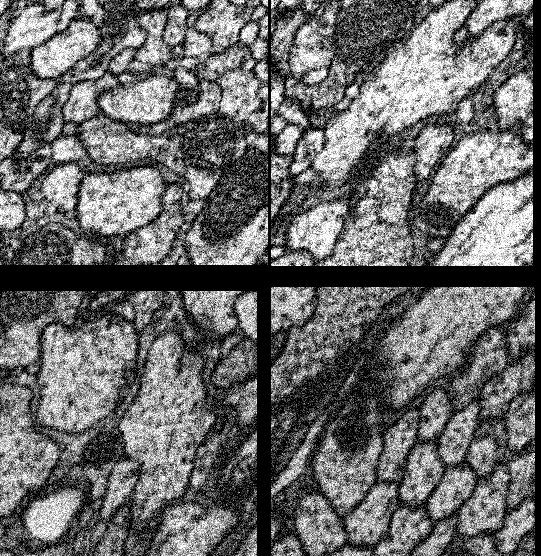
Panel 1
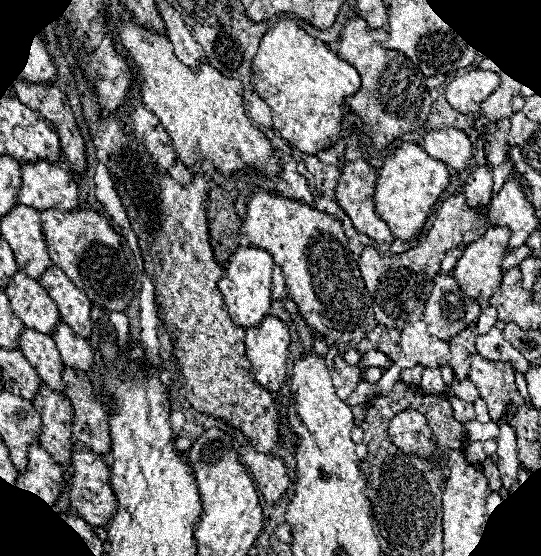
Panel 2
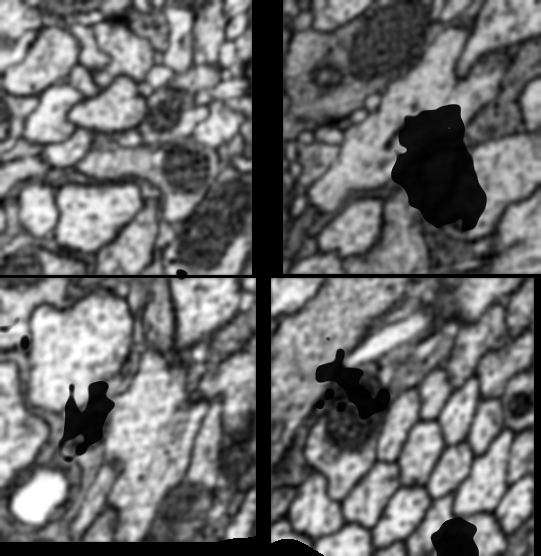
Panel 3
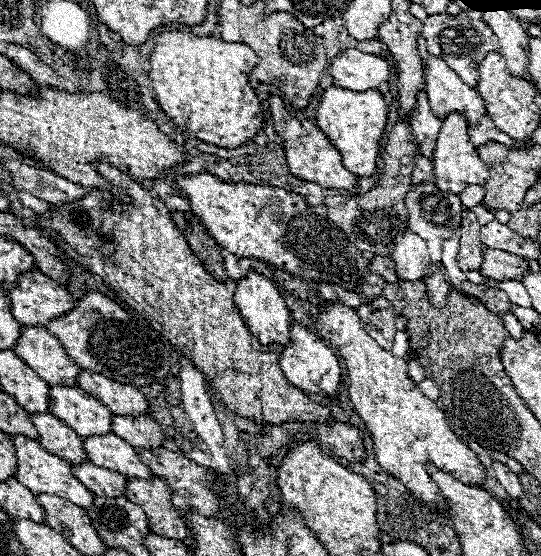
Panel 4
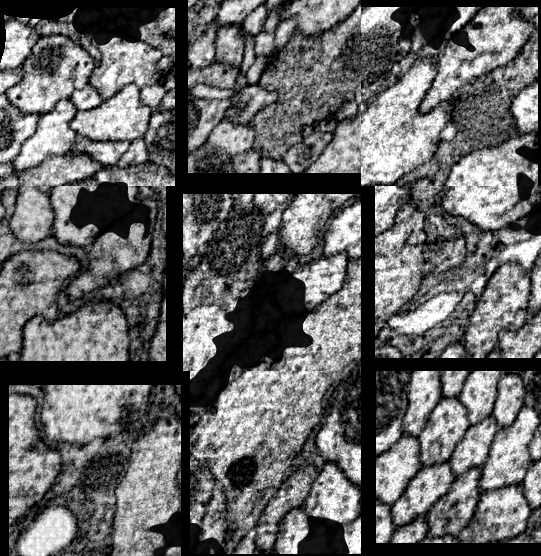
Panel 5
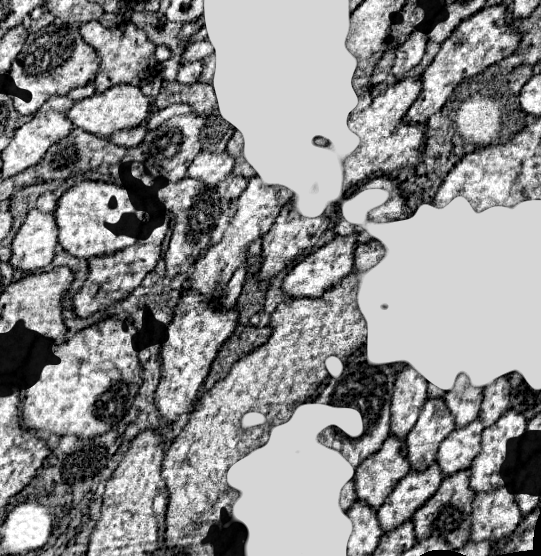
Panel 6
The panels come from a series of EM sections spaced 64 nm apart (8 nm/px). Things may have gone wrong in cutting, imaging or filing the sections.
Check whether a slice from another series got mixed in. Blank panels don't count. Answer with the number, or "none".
none

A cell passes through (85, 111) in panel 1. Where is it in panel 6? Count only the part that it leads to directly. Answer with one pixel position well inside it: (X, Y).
(49, 125)

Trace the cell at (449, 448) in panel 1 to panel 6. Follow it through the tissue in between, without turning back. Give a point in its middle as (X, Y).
(464, 397)

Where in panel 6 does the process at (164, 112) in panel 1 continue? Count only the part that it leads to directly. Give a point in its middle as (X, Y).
(122, 107)

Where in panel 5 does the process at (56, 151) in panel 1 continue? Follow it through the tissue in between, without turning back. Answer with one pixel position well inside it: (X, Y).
(107, 154)

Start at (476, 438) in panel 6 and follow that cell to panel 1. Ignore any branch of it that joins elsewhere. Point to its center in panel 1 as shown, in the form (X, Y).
(458, 486)

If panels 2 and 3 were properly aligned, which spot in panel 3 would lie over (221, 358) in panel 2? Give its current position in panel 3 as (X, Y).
(377, 268)

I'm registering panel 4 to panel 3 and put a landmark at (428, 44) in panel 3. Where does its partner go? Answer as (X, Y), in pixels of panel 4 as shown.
(478, 454)

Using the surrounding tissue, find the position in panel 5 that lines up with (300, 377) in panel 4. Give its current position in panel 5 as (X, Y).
(379, 222)

